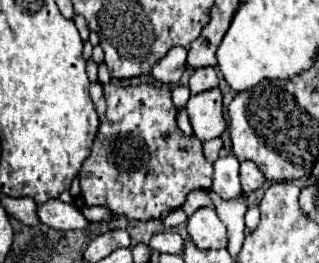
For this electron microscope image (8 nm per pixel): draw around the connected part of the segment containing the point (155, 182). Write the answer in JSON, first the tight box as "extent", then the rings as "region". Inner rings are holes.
{"extent":[79,83,213,221],"region":[[[109,83],[103,85],[103,91],[107,99],[105,121],[99,125],[91,155],[79,173],[81,197],[87,205],[105,205],[117,215],[137,221],[151,221],[179,209],[191,191],[211,187],[213,165],[203,157],[203,143],[195,135],[185,137],[177,127],[177,107],[171,101],[171,91],[167,85],[119,87]]]}

